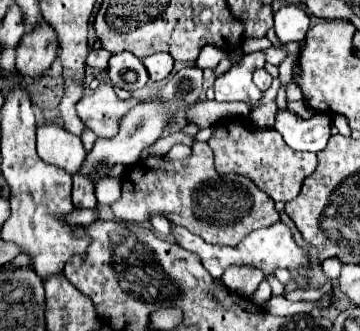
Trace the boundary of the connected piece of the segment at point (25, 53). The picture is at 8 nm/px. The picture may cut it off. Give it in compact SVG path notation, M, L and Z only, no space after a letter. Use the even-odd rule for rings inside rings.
M44 21L36 31L26 31L16 49L16 67L22 75L40 77L56 59L56 33Z

